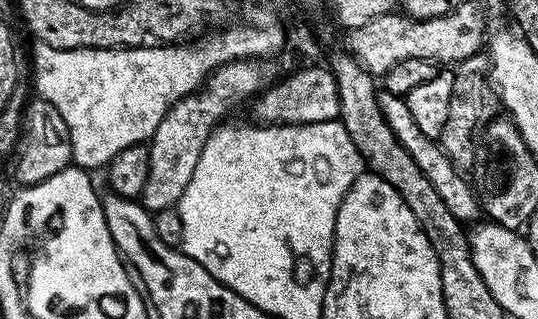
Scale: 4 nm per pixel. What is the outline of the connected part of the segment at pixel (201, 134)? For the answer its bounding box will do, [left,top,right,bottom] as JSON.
[138,59,272,215]

